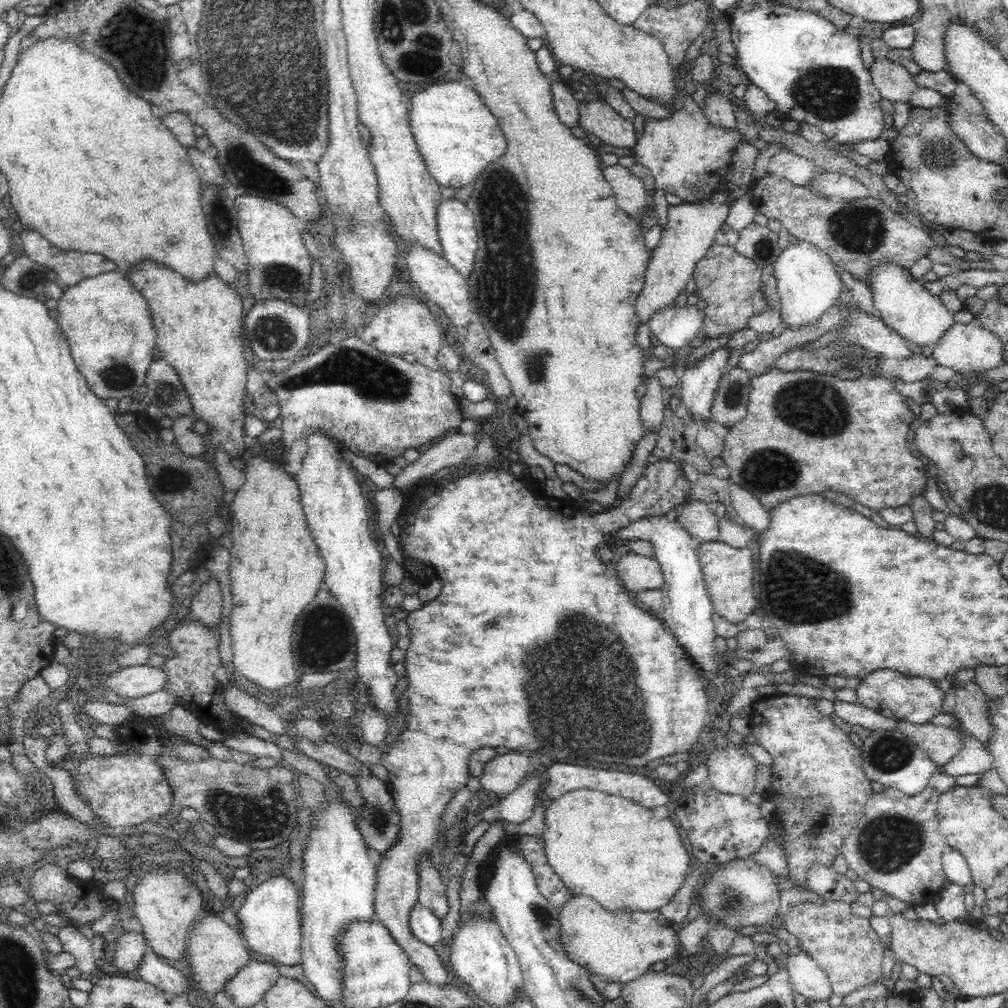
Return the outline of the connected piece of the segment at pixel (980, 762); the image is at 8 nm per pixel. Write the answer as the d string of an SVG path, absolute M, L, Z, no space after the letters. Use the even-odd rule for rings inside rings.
M972 737L963 738L964 746L956 757L952 757L943 765L943 771L953 779L964 774L980 774L990 770L995 760L984 745L972 739Z

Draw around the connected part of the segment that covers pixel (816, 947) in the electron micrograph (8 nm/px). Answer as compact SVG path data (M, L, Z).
M847 901L826 904L800 903L781 918L781 924L797 938L800 952L813 958L828 975L833 993L840 997L876 982L882 976L883 941L868 919L854 916Z

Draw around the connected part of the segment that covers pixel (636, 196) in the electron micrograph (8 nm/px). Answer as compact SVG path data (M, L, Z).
M602 166L604 178L610 183L617 205L627 216L637 220L646 205L648 190L639 177L632 175L628 167Z

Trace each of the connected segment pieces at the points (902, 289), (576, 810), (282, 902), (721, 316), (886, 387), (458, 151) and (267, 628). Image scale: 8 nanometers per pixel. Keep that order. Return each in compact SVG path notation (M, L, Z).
M882 261L879 265L869 266L865 282L872 292L874 306L880 312L881 319L902 338L916 346L917 350L925 346L935 347L956 323L955 315L944 306L941 299L930 295L930 292L922 287L922 283L916 281L908 269L903 269L900 265Z
M578 789L572 792L564 793L564 796L553 800L546 807L546 824L543 827L543 839L545 845L545 855L547 856L549 866L561 878L564 886L572 891L575 896L587 896L593 898L598 904L601 904L610 912L623 909L624 911L650 912L660 910L666 904L673 901L674 895L680 890L688 876L689 862L692 862L691 852L687 847L686 841L682 838L682 833L676 822L669 819L658 819L654 816L652 809L646 808L634 802L632 799L618 796L612 796L605 792L593 791L588 789Z
M285 874L270 877L256 882L244 903L237 911L240 920L239 933L245 939L245 944L258 954L270 956L272 963L294 966L301 960L302 912L298 903L301 889L295 885L292 878Z
M716 243L710 246L693 270L698 300L706 302L702 329L706 338L732 336L735 332L747 328L751 316L762 314L767 308L767 300L762 292L761 274L762 269L759 269L752 259L740 255L735 247L720 246Z
M780 369L766 370L760 376L753 376L747 415L739 423L729 428L723 444L721 458L729 470L728 482L748 490L767 511L776 508L776 504L780 504L780 500L790 500L792 496L808 496L808 492L820 494L824 490L836 490L836 492L846 495L856 503L871 508L874 512L894 506L908 505L911 508L912 499L918 495L923 496L927 483L926 460L908 449L910 431L914 430L918 424L914 419L914 413L906 403L906 397L898 391L894 381L885 377L880 376L869 379L860 377L852 380L804 370L793 370L792 372L784 372Z
M434 82L430 88L416 92L407 104L409 128L418 151L440 186L460 189L472 184L492 160L506 152L506 140L498 120L469 82Z
M254 456L250 462L248 462L248 468L246 468L246 482L242 485L240 490L236 491L236 498L234 502L231 502L232 508L232 538L234 538L234 546L229 551L232 554L230 561L230 579L231 579L231 592L232 592L232 609L230 611L230 639L231 648L233 652L233 670L236 670L246 677L250 682L254 682L263 692L266 694L272 691L284 690L288 687L288 684L293 684L296 678L296 669L292 652L292 638L294 638L294 628L296 628L296 622L300 613L304 611L316 598L321 589L321 584L325 582L325 563L320 556L317 544L311 537L311 532L306 528L306 517L303 504L301 503L301 494L298 490L299 485L290 478L290 474L286 474L285 470L276 468L272 464L272 458L268 456Z

